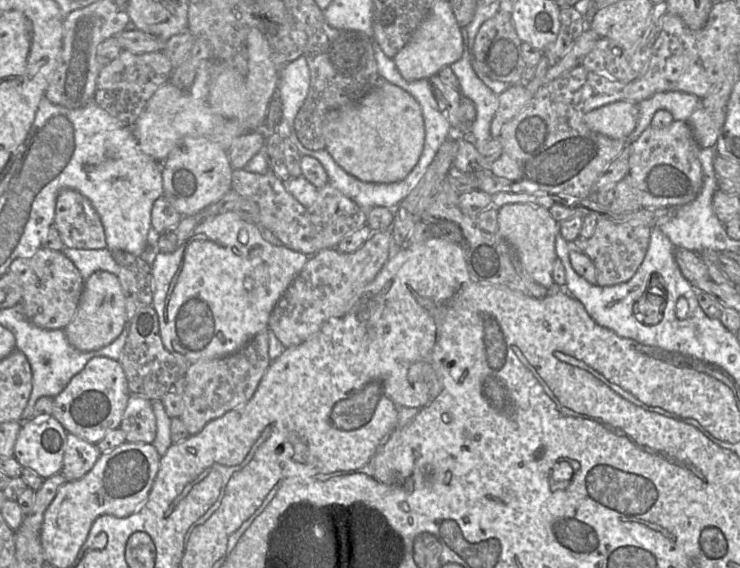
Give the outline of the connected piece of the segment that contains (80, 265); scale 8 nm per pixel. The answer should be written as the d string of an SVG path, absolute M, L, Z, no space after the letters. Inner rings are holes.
M64 248L63 253L80 271L84 280L97 271L108 271L119 275L121 265L114 259L110 249L76 249Z

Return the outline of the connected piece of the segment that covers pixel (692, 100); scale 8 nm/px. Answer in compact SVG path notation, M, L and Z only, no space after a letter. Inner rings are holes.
M669 91L657 93L641 101L638 104L639 114L635 130L627 139L633 141L649 128L652 118L658 110L667 110L675 121L688 123L693 112L701 107L701 100L693 94Z

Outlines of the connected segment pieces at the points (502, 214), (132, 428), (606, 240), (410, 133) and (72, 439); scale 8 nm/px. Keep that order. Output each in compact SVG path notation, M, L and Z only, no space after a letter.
M505 204L498 208L498 233L512 247L523 268L528 272L531 278L538 284L554 291L554 282L552 277L553 265L557 260L556 240L559 236L559 222L550 214L549 210L534 206L531 204Z
M131 393L119 428L124 432L126 442L153 443L157 426L152 401Z
M598 220L594 234L588 239L578 238L572 247L588 256L595 265L599 286L612 286L629 281L647 253L652 229L647 226L613 223Z
M379 77L375 88L362 99L325 115L323 135L326 151L347 173L364 182L393 183L407 177L417 165L425 143L425 125L417 100L404 89Z
M67 433L61 474L69 482L79 480L93 468L101 454L95 444Z

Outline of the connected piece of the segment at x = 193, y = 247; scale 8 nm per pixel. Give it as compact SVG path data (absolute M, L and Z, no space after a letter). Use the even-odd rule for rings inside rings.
M228 211L200 222L191 236L175 251L157 252L151 264L152 306L158 314L164 344L167 347L171 344L190 363L236 352L255 335L268 330L273 308L308 259L308 255L285 245L268 242L263 238L259 225L244 220L236 211Z

